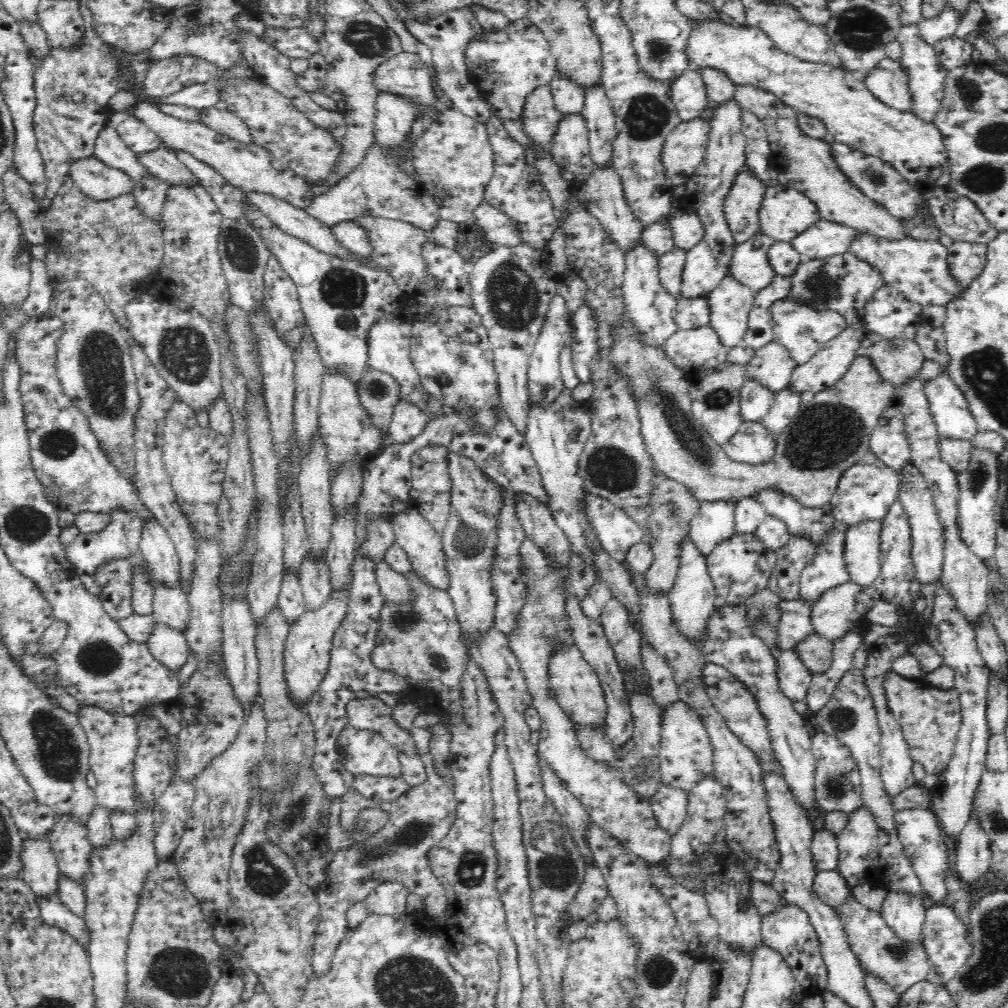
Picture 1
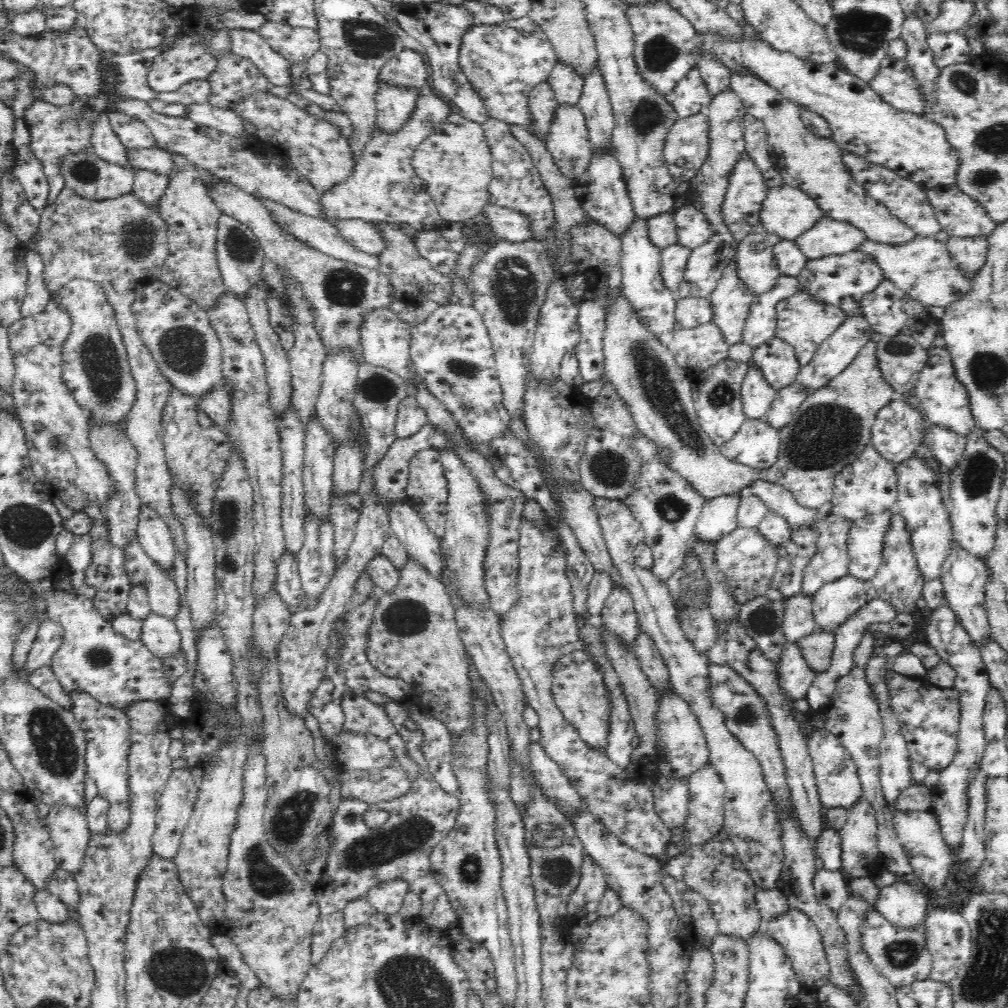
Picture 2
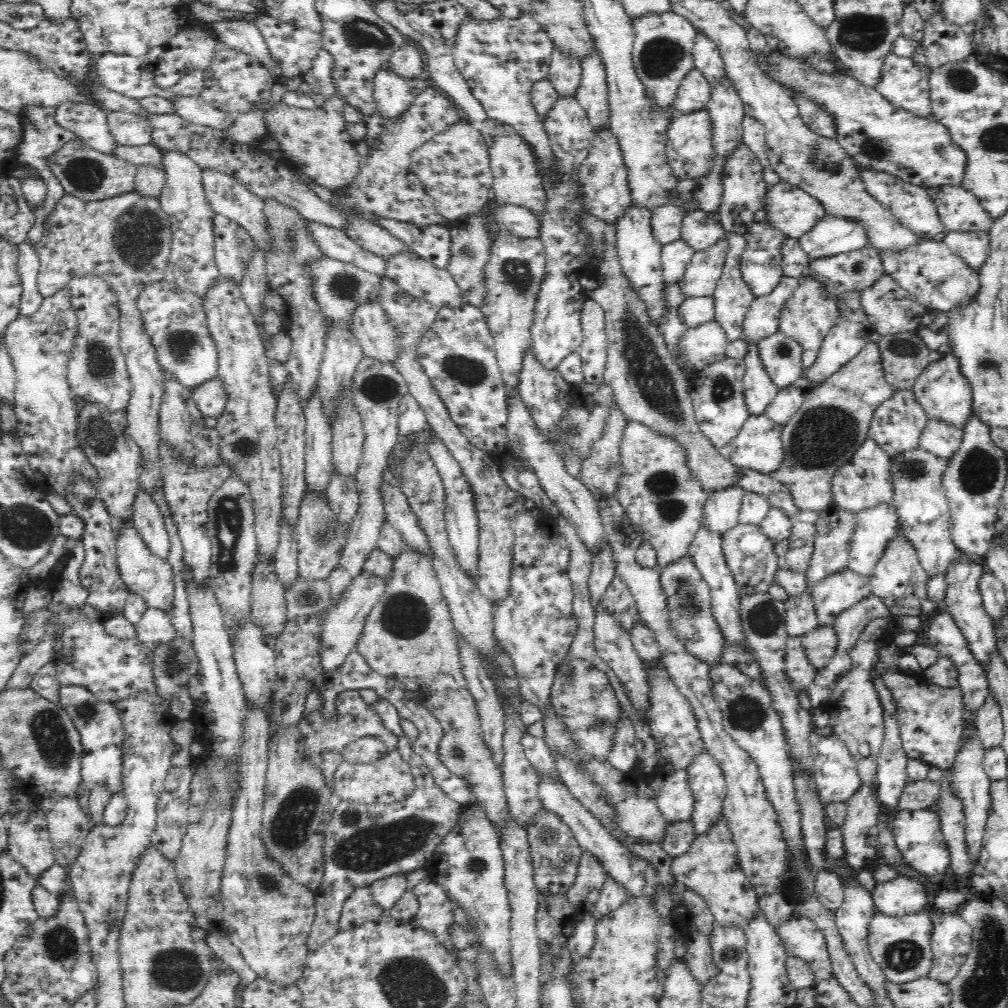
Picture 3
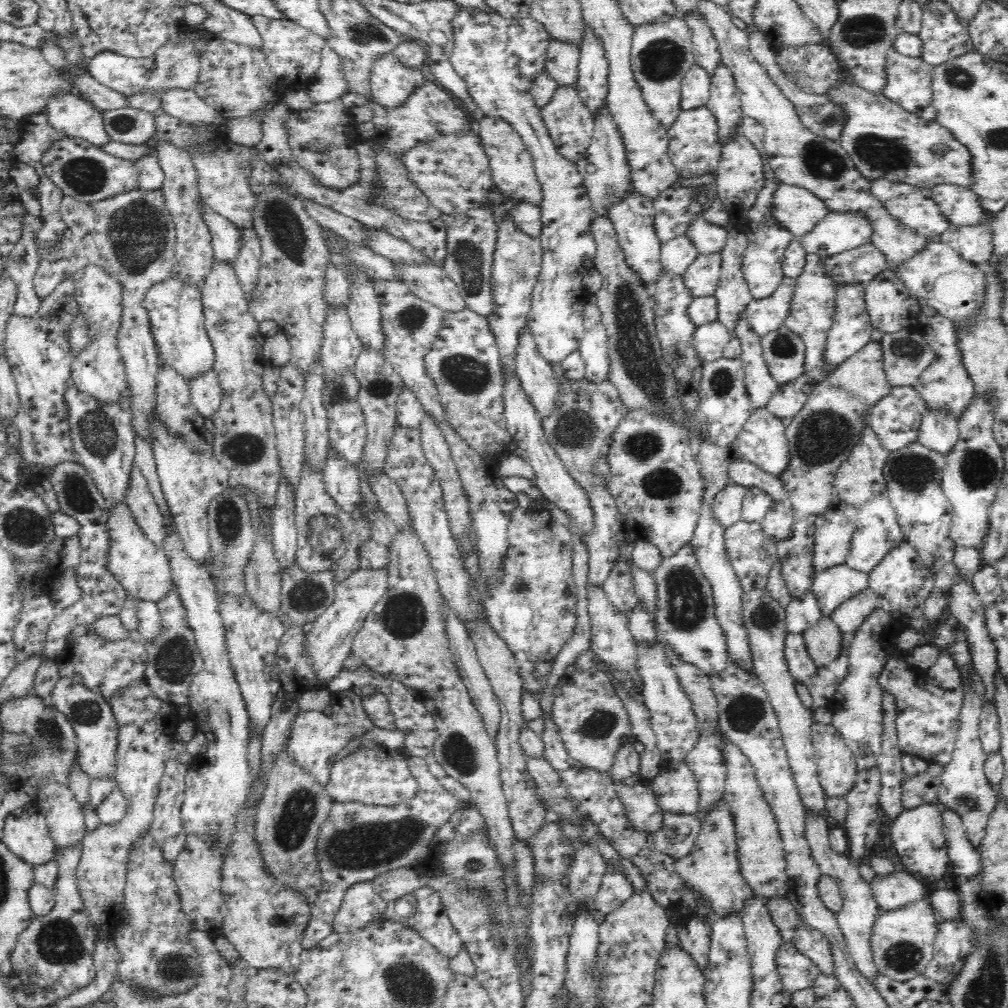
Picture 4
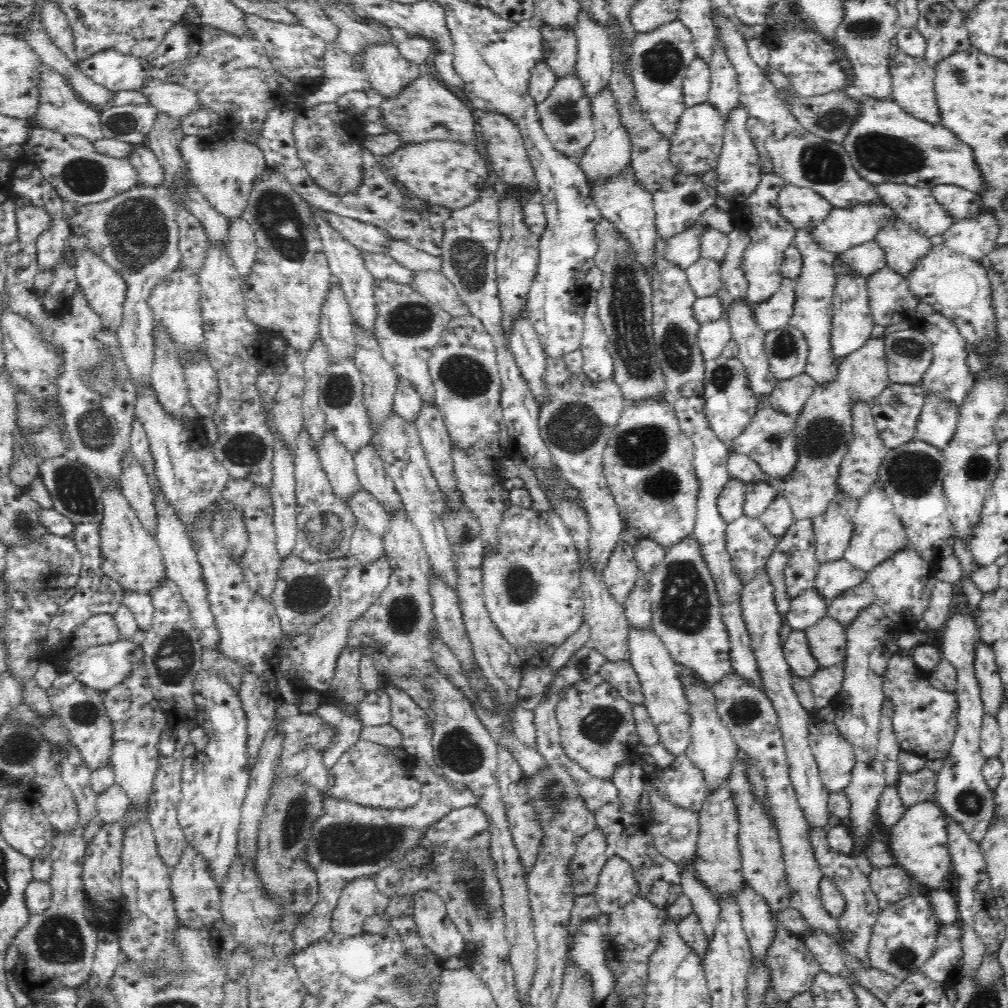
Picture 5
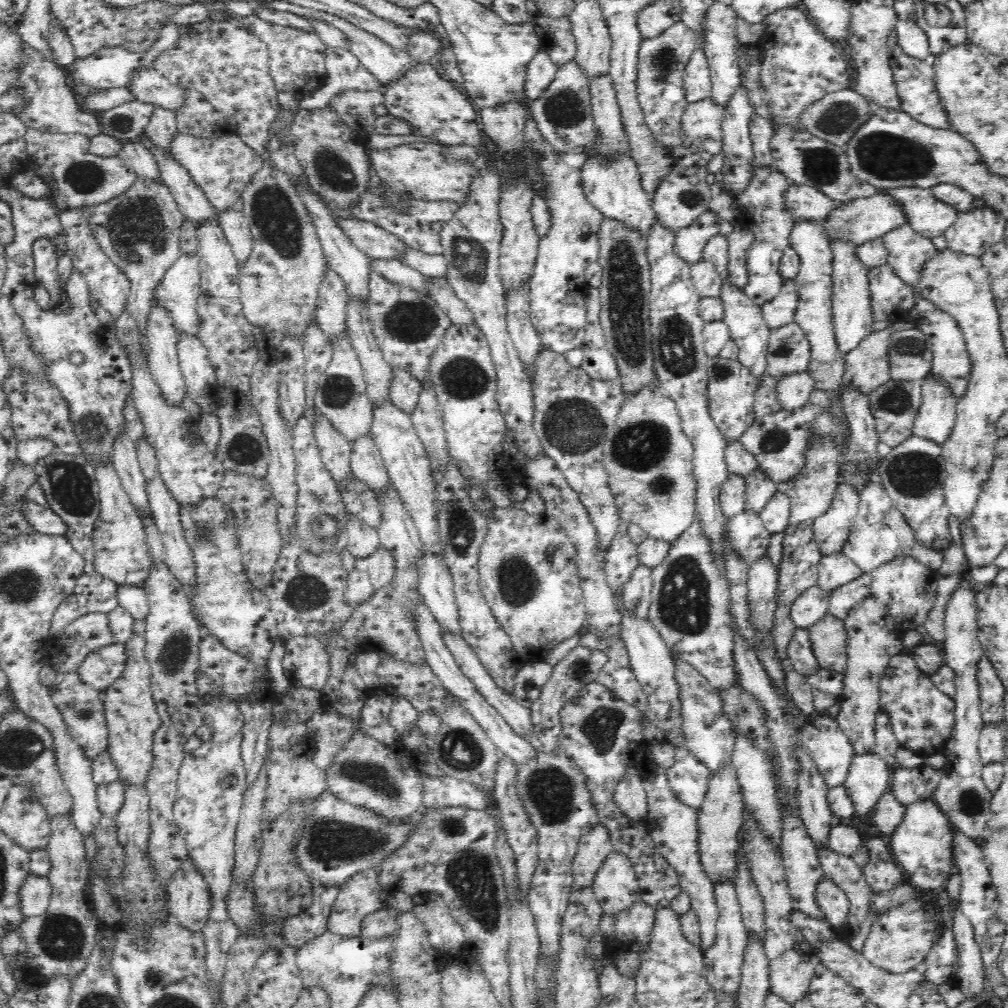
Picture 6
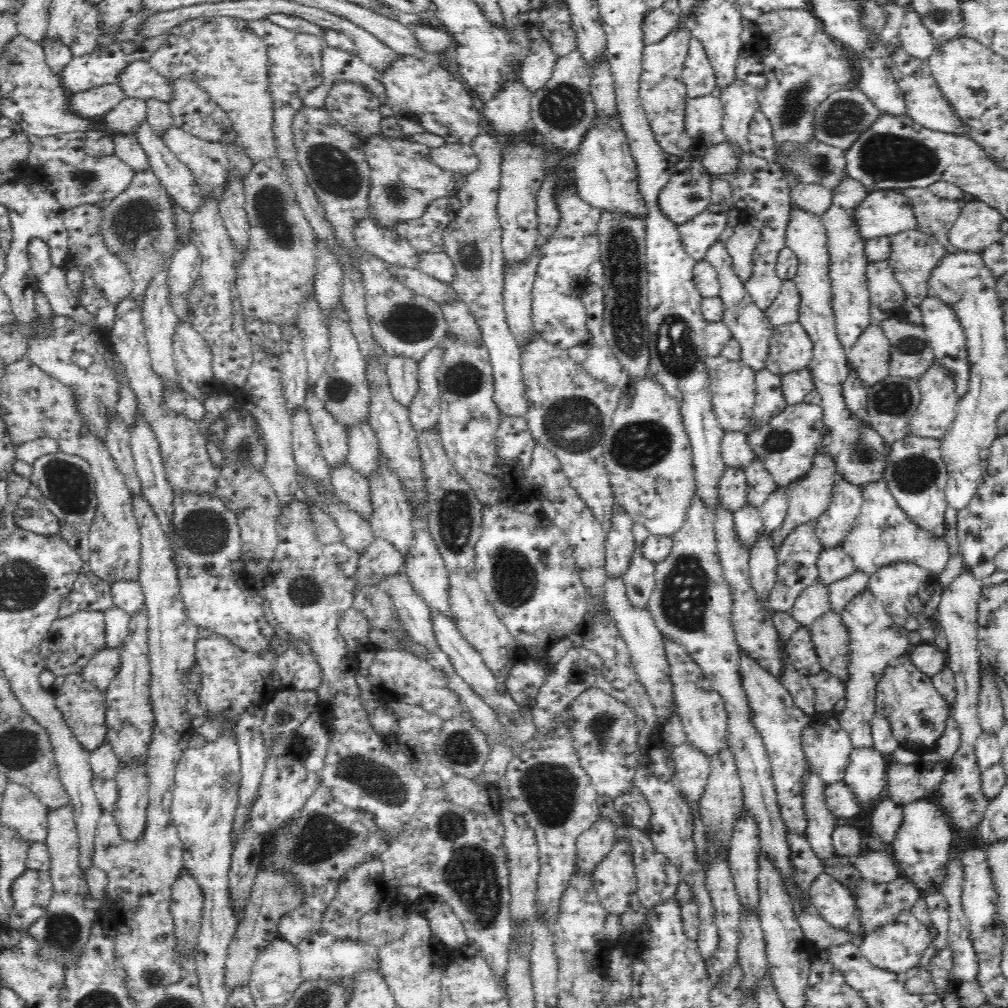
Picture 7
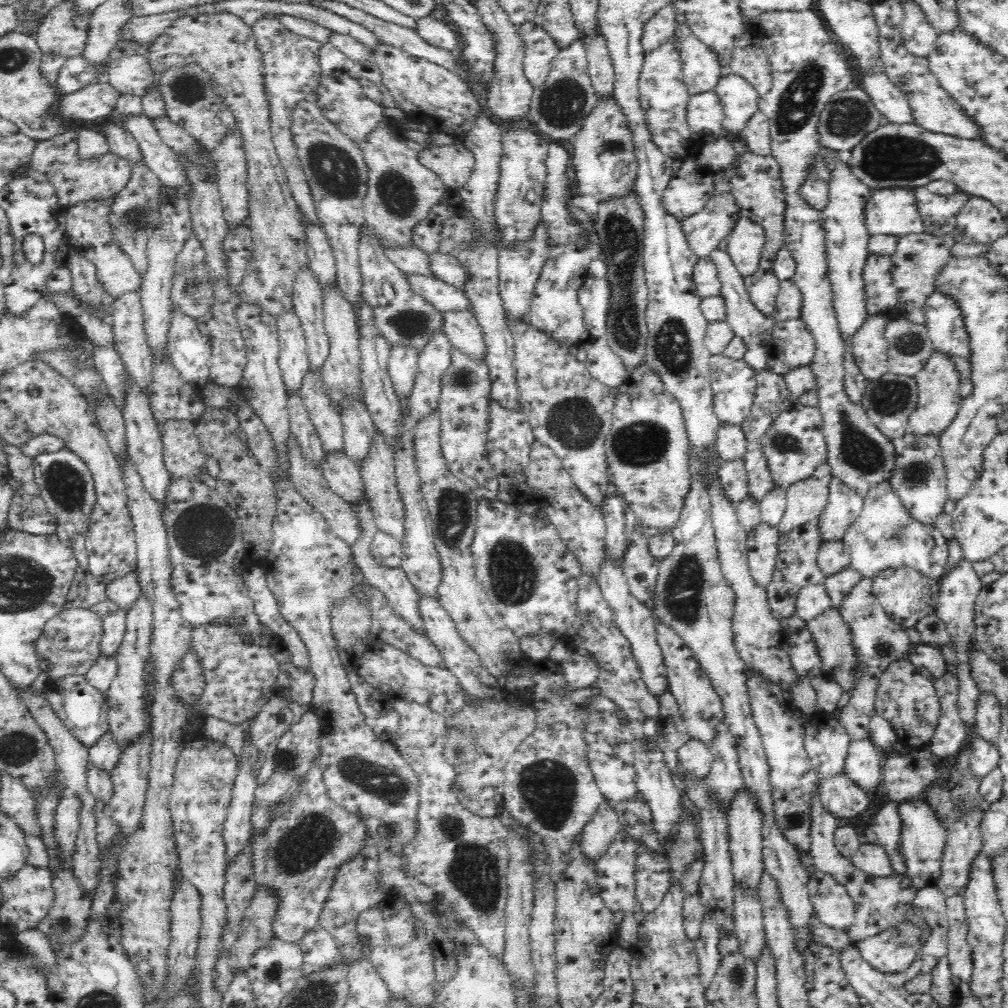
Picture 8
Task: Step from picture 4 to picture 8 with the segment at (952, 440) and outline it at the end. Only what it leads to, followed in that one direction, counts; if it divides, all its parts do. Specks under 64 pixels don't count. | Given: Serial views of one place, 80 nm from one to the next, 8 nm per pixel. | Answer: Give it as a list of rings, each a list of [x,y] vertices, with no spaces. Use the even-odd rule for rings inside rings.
[[[934,348],[928,362],[913,377],[917,380],[919,400],[916,410],[910,416],[907,433],[917,436],[933,435],[939,438],[956,418],[963,400],[959,396],[960,373],[948,354]]]

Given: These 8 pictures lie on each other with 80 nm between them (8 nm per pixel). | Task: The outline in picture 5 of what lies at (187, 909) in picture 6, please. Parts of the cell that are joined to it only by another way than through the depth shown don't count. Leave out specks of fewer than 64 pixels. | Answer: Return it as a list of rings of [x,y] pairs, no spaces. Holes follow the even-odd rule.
[[[189,844],[180,857],[180,862],[170,870],[169,876],[176,915],[182,927],[192,930],[210,930],[216,920],[221,918],[221,890],[213,880],[204,857],[196,853]]]

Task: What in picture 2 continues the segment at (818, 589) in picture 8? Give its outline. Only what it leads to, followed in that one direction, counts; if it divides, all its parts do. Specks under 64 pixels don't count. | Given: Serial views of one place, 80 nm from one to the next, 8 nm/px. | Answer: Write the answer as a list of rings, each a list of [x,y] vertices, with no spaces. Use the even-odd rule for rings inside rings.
[[[799,592],[791,597],[785,597],[784,634],[787,642],[797,642],[803,636],[808,636],[817,630],[813,613],[812,595]]]

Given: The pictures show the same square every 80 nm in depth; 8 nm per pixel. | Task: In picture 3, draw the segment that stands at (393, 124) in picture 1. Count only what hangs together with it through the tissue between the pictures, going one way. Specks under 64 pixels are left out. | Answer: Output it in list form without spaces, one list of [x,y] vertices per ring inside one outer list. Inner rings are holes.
[[[390,62],[376,71],[374,76],[373,97],[377,112],[386,118],[400,116],[409,105],[412,105],[416,94],[428,86],[426,77],[404,78],[390,67]]]

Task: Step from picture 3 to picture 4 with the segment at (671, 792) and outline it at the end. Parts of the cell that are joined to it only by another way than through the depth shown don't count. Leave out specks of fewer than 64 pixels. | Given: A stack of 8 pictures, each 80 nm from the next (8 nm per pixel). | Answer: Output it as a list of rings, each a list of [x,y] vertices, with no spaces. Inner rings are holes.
[[[685,760],[670,761],[668,768],[661,770],[649,785],[664,811],[684,814],[697,814],[699,811],[699,786]]]

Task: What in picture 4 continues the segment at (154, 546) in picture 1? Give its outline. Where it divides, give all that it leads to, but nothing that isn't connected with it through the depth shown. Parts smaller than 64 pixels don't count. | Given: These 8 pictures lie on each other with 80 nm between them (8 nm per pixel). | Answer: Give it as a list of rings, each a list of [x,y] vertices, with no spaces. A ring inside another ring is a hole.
[[[136,464],[132,468],[124,500],[148,540],[162,547],[165,536],[163,514],[149,489],[147,479]]]

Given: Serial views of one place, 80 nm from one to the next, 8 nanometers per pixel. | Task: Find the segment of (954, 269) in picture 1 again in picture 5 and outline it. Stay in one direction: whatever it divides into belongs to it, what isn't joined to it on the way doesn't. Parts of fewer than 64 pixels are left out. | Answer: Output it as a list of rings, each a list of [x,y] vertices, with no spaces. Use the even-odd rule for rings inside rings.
[[[985,208],[974,218],[960,218],[943,234],[944,244],[955,253],[981,260],[997,245],[999,222]]]

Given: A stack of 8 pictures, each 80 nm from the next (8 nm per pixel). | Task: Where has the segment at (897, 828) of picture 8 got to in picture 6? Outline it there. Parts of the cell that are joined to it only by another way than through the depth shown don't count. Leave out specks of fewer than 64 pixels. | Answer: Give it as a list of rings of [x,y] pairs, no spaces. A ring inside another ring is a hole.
[[[892,792],[884,793],[871,813],[871,824],[875,826],[879,836],[890,838],[891,834],[903,821],[906,805],[898,802]]]

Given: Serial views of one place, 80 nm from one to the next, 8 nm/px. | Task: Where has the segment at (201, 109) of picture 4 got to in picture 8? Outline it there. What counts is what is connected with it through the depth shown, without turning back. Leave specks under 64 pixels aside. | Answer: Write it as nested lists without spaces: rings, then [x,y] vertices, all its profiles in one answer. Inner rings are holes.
[[[138,54],[110,59],[105,77],[119,93],[130,92],[138,96],[142,96],[150,84],[157,89],[157,78],[149,61]]]

